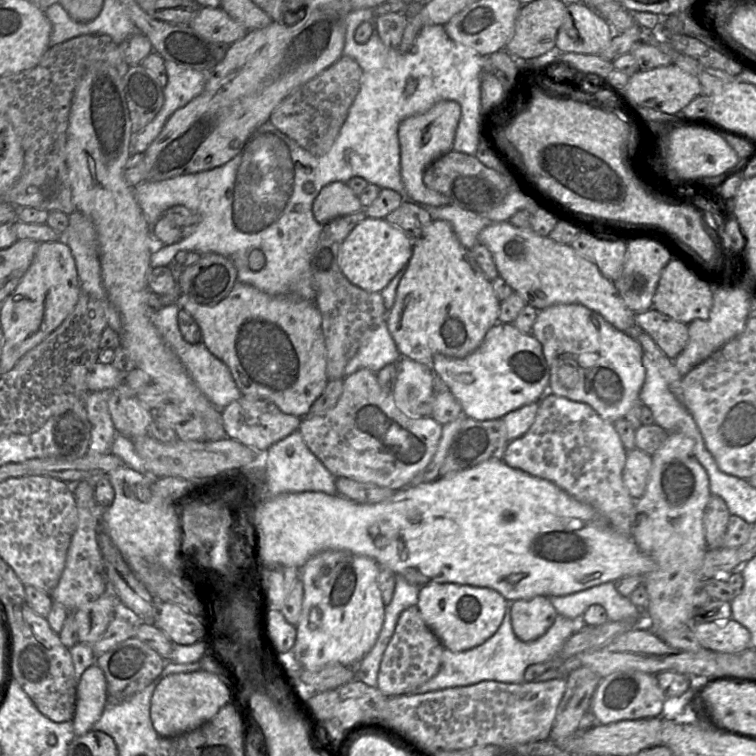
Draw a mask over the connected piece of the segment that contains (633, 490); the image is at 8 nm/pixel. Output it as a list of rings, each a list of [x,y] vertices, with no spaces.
[[[634,448],[627,451],[622,479],[629,495],[636,501],[645,492],[652,458],[649,454]]]

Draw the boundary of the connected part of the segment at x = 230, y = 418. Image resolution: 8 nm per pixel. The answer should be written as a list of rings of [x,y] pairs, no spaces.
[[[241,395],[221,410],[227,438],[234,439],[254,450],[267,450],[292,432],[298,431],[301,418],[283,413],[274,403],[248,399]]]

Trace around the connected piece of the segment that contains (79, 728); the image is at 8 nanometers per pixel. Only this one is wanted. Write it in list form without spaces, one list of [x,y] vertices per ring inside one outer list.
[[[93,664],[84,671],[77,684],[76,696],[76,709],[71,721],[77,737],[92,729],[108,704],[107,682],[100,666]]]

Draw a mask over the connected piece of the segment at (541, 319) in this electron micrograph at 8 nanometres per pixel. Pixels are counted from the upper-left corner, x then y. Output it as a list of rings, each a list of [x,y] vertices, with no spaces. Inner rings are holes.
[[[555,304],[538,311],[532,327],[532,335],[541,343],[543,355],[549,367],[548,393],[586,403],[601,418],[612,423],[625,417],[629,409],[640,401],[639,393],[645,380],[642,345],[628,333],[615,328],[600,314],[581,304]],[[561,365],[571,365],[578,371],[578,383],[571,389],[565,388],[559,381],[558,370]]]

